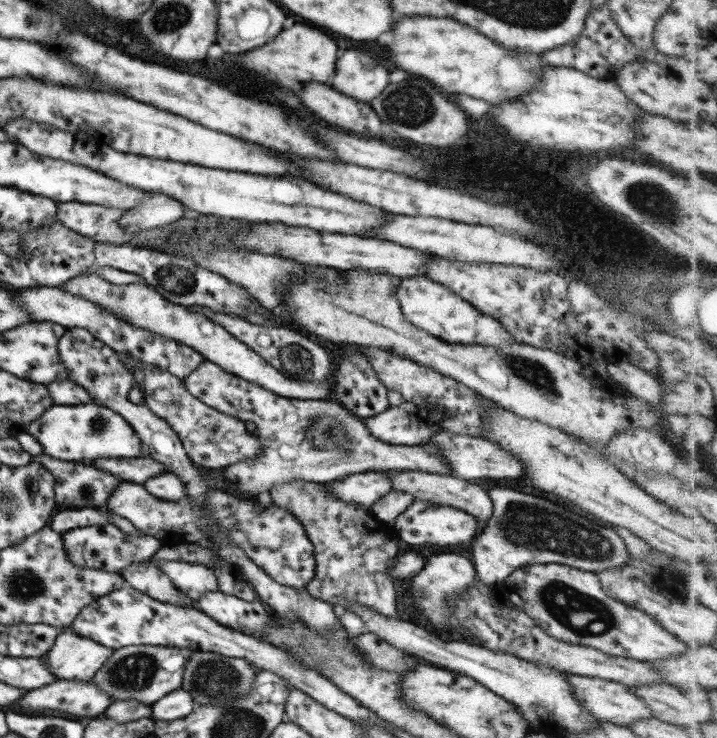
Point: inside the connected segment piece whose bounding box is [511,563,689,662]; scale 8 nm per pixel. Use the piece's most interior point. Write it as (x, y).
(569, 605)

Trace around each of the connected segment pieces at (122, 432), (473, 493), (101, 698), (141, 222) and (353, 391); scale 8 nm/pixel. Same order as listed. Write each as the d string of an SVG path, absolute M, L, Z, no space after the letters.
M93 402L73 406L51 405L38 418L37 422L31 421L26 426L25 432L41 445L45 455L57 458L57 460L83 462L96 458L139 458L145 456L145 448L131 425L110 408L96 405Z
M386 470L384 473L388 476L393 490L402 490L414 496L415 500L426 501L427 503L432 502L433 504L451 506L463 510L467 514L475 517L475 520L479 522L480 526L486 523L487 518L489 518L491 514L492 502L485 490L479 488L479 486L475 486L475 484L469 484L469 482L465 482L465 480L459 480L459 478L454 475L410 470Z
M57 679L39 688L28 690L13 706L21 710L53 710L63 714L87 716L87 720L101 716L113 701L92 682Z
M159 192L150 193L135 208L123 211L116 223L125 229L125 233L139 233L159 228L183 217L182 204Z
M345 344L345 348L343 346L339 348L341 348L341 354L337 355L341 361L332 377L331 399L348 410L351 415L363 419L389 408L386 388L376 377L375 371L364 356L363 348L351 344Z

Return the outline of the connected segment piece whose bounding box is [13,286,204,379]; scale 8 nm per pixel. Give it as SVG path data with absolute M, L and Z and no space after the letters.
M40 286L15 292L13 300L22 306L23 310L37 322L51 322L70 328L85 328L89 334L101 341L105 346L112 348L123 357L142 362L150 367L157 367L177 378L184 379L204 361L204 358L188 346L183 346L174 340L162 338L159 334L153 334L148 330L137 328L129 322L109 314L98 304L93 304L80 296L73 296L58 287Z

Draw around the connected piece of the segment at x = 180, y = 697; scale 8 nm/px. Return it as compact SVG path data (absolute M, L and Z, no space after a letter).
M178 688L165 694L151 705L151 720L177 720L192 712L195 704L186 690Z

